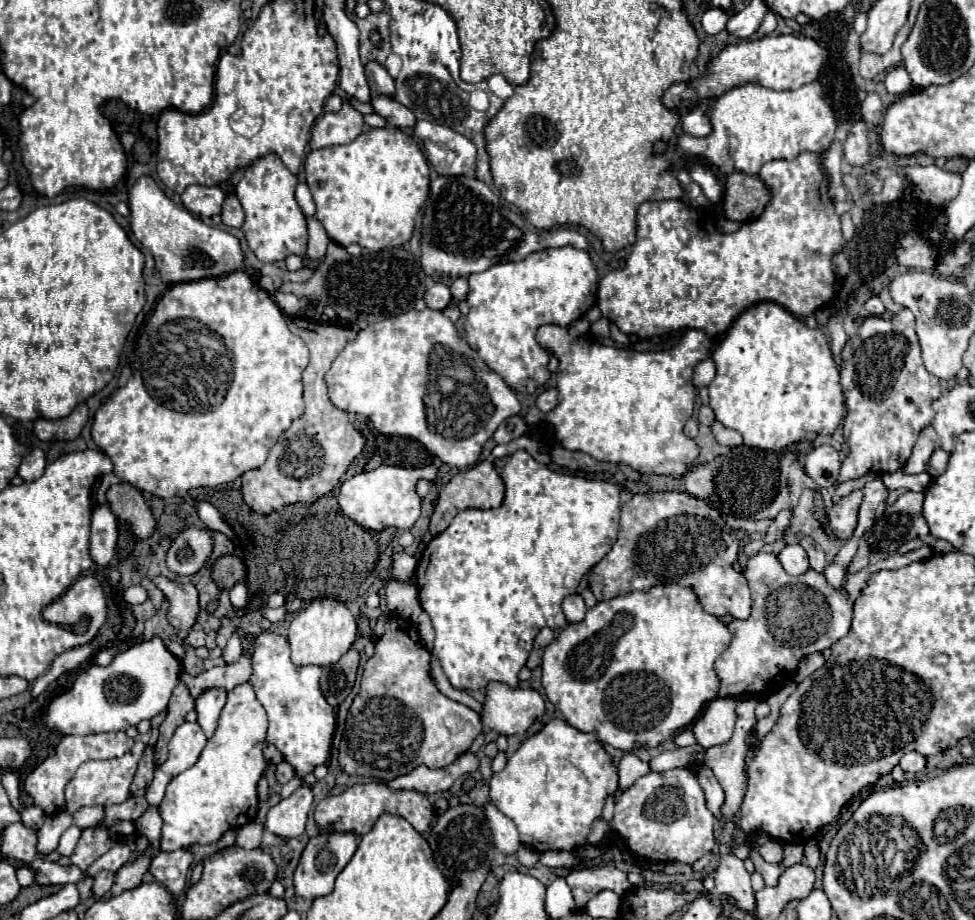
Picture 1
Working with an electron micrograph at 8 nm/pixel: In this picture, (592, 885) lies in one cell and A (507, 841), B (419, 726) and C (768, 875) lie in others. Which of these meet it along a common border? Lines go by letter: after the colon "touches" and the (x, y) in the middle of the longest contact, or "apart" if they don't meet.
A: apart
B: apart
C: apart

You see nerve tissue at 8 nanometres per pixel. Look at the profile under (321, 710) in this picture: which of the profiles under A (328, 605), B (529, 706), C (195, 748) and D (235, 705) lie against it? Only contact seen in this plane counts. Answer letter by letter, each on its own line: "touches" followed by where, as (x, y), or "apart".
A: touches (292, 660)
B: apart
C: apart
D: touches (263, 709)

